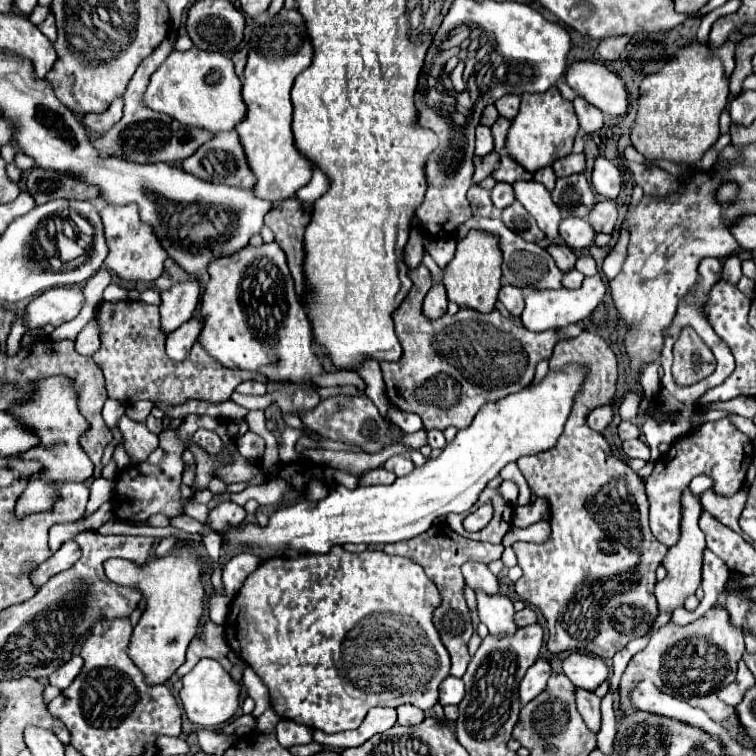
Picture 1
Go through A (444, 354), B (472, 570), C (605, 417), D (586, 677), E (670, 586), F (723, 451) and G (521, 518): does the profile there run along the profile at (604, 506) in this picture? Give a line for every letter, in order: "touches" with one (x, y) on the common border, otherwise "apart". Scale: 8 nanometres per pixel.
A: touches (554, 347)
B: apart
C: touches (589, 414)
D: touches (596, 656)
E: touches (656, 598)
F: touches (659, 540)
G: touches (545, 497)

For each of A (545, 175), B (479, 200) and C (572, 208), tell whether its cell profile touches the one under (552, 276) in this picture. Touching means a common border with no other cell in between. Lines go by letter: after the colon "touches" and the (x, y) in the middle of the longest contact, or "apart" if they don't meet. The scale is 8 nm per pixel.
A: apart
B: touches (482, 217)
C: apart

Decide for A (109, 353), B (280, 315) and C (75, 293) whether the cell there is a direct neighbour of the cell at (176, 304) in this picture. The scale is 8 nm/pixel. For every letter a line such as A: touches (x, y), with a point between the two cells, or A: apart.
A: touches (160, 321)
B: touches (200, 296)
C: apart

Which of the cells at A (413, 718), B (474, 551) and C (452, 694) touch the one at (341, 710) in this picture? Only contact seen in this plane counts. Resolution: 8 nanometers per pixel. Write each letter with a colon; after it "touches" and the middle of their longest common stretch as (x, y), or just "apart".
A: touches (413, 705)
B: touches (435, 608)
C: touches (439, 686)

